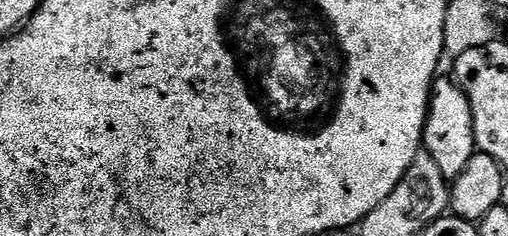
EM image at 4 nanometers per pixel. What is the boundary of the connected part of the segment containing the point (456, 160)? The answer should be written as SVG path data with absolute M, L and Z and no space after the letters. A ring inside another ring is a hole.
M437 76L432 83L432 98L428 100L428 122L424 125L423 152L434 159L438 171L442 171L445 181L455 181L462 171L466 171L466 163L478 152L474 135L474 111L470 107L470 99L463 85L451 76Z

